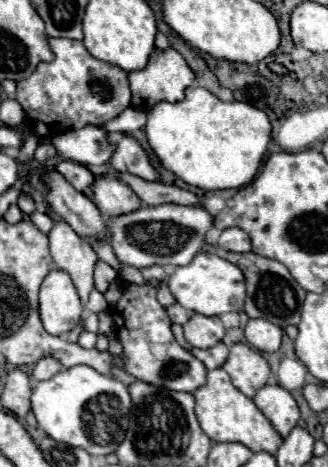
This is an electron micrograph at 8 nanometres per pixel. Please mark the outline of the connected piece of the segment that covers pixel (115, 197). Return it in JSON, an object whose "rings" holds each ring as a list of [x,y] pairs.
{"rings":[[[110,176],[96,178],[96,182],[94,182],[94,204],[98,206],[98,210],[106,218],[130,214],[142,206],[140,198],[132,192],[132,188],[128,184],[120,182],[118,178],[110,178]]]}

